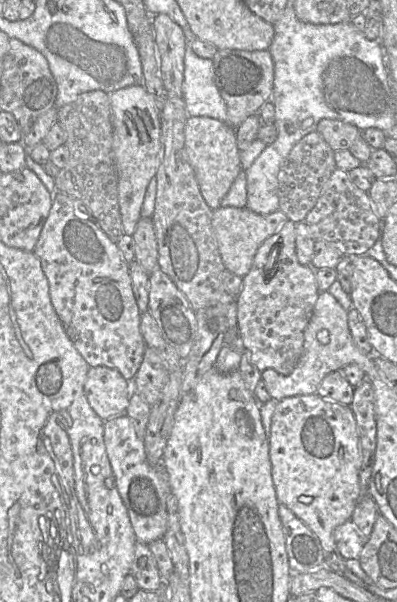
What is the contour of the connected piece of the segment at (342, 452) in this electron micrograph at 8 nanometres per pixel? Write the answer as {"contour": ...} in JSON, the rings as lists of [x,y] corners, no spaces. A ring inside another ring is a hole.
{"contour":[[[317,393],[284,398],[281,401],[279,401],[275,407],[270,425],[270,435],[268,437],[268,442],[269,458],[271,463],[271,475],[278,502],[286,506],[317,536],[324,552],[325,567],[327,567],[335,573],[342,573],[347,569],[345,566],[346,559],[344,559],[341,556],[337,549],[334,540],[334,530],[338,526],[344,524],[346,521],[351,519],[355,506],[360,497],[362,496],[359,484],[361,453],[359,446],[359,437],[357,432],[357,424],[353,411],[351,410],[350,406],[324,399],[320,397]]]}

